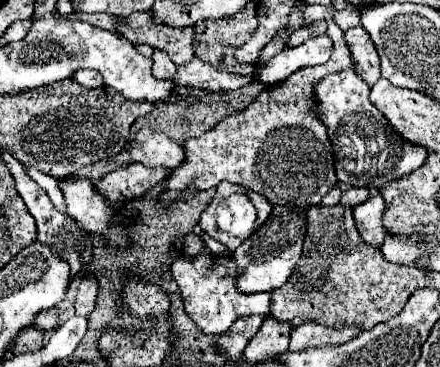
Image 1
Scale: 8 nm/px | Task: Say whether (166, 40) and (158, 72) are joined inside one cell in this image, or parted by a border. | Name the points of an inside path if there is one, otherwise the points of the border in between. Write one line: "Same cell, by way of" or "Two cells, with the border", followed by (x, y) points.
Two cells, with the border (154, 48), (165, 51), (168, 54), (168, 57), (170, 57), (170, 59), (172, 59), (172, 61), (174, 62), (174, 65), (178, 66)

